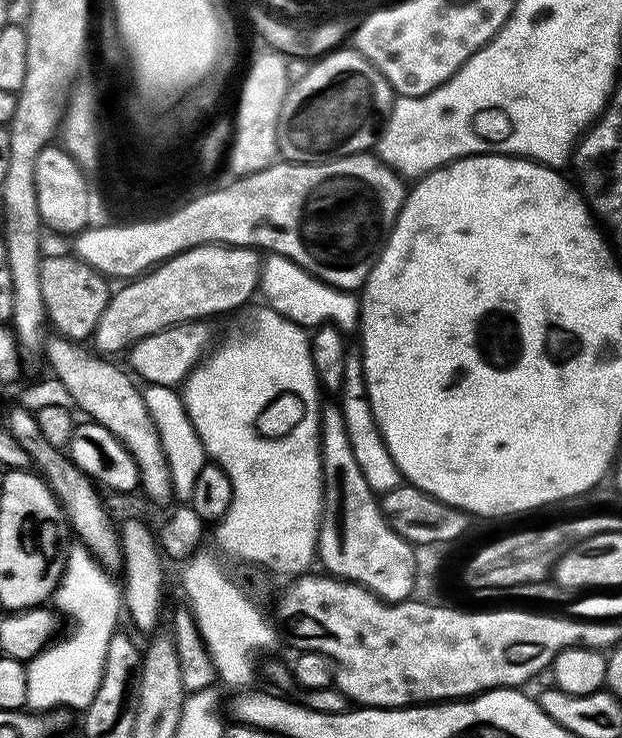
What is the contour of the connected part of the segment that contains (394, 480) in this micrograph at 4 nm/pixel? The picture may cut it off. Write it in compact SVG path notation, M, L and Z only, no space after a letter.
M349 347L346 354L346 378L338 394L338 403L342 410L342 418L346 418L346 434L350 434L354 459L358 461L358 466L362 466L362 475L365 476L366 482L370 482L372 491L383 494L397 488L402 482L402 477L394 458L390 458L390 450L386 450L386 442L376 425L374 410L370 406L370 398L366 390L364 360L360 357L359 347Z

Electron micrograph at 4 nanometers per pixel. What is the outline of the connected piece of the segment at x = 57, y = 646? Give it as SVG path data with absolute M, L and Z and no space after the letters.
M83 546L67 549L67 560L64 575L54 593L54 603L73 620L72 633L65 640L57 639L41 650L33 660L27 661L28 685L26 686L27 707L32 710L83 710L94 698L98 686L102 682L106 650L112 641L113 632L117 631L116 619L122 616L122 588L119 583L112 581L113 573L102 567L92 557L91 552Z

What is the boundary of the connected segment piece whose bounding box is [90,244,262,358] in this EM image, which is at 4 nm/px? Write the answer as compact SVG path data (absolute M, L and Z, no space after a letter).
M203 244L177 256L171 256L163 264L119 285L120 289L113 291L108 297L106 310L102 310L102 318L96 323L96 330L90 340L95 351L101 357L115 357L115 352L127 353L132 345L150 334L158 334L162 330L172 328L176 324L204 322L207 316L220 316L223 312L232 312L240 308L252 295L257 295L260 288L262 271L262 256L254 248L238 248L223 244Z

